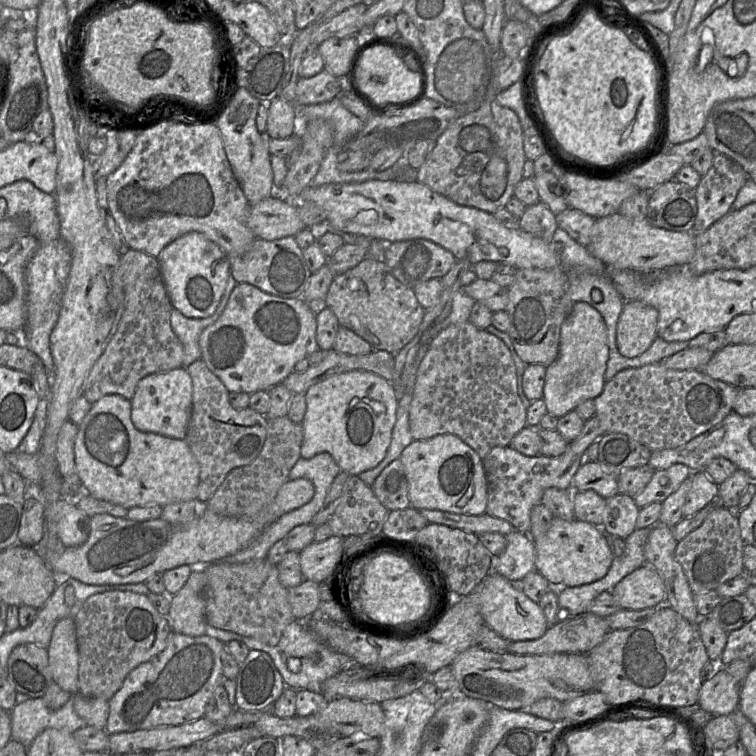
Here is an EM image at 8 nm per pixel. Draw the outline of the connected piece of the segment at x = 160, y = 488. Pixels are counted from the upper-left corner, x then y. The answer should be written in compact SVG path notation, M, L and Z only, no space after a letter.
M109 394L92 403L78 425L74 442L75 466L82 490L91 496L130 509L132 507L166 506L171 503L198 500L200 467L183 439L152 432L142 432L131 420L131 402L118 394Z

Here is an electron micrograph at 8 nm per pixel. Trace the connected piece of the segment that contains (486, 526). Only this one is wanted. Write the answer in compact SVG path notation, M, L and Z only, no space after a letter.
M421 509L419 513L428 523L443 524L474 534L496 532L506 536L515 530L508 521L490 516L486 512L480 515L466 515L441 510Z

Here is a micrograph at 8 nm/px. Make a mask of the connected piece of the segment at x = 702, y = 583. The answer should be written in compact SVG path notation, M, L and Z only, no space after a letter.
M715 505L703 523L678 542L675 551L675 558L683 568L693 595L715 590L721 584L743 574L745 571L743 565L745 544L735 510L730 510L722 505Z

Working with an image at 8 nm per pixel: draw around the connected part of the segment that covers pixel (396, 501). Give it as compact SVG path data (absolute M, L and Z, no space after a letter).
M401 460L389 463L371 485L374 495L389 511L402 510L410 506L408 483Z

